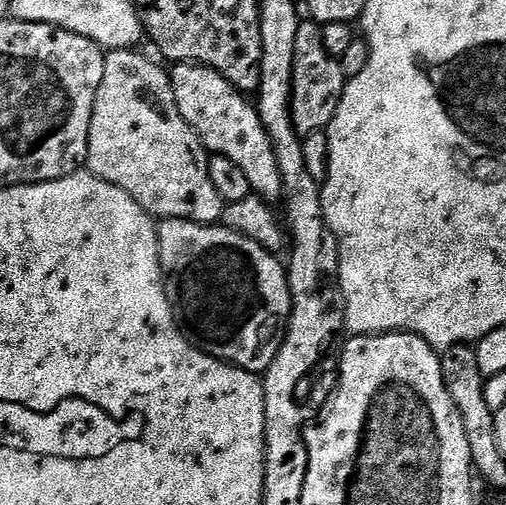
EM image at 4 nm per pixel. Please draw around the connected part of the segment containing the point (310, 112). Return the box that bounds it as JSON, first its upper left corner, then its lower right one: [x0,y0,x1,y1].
[290,21,347,137]

